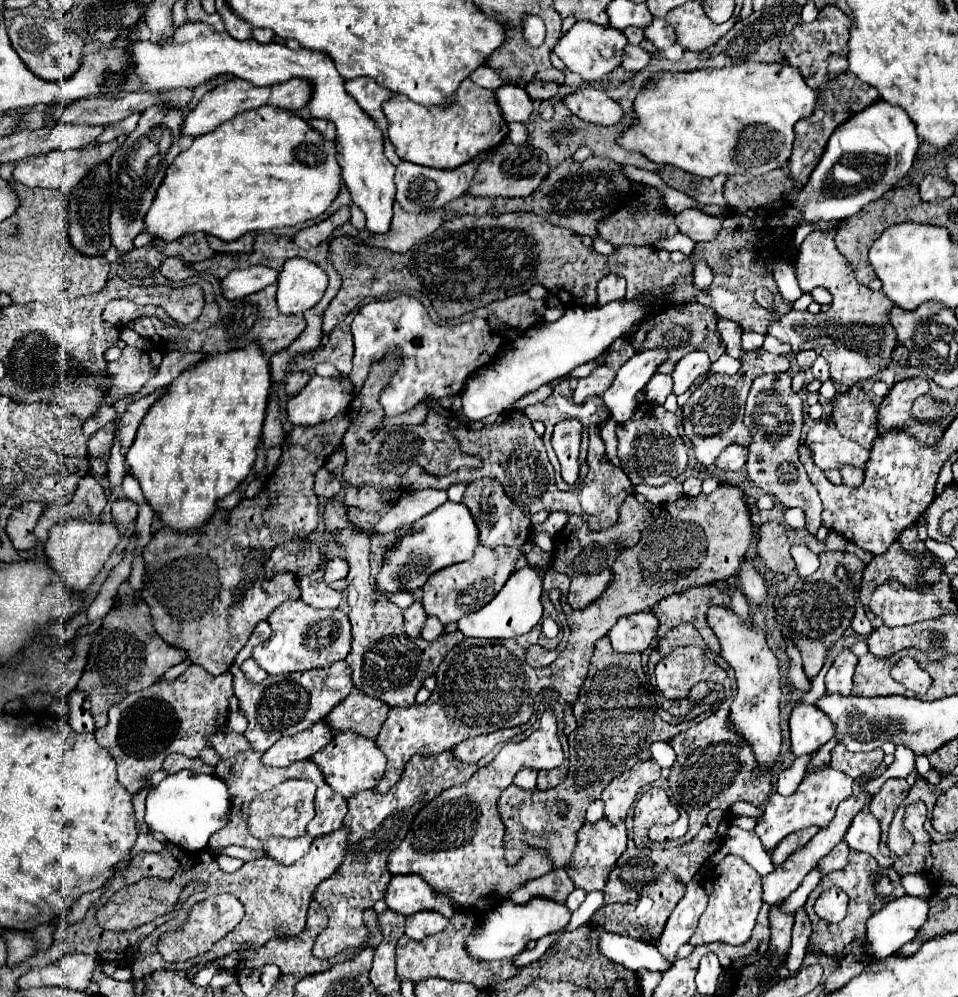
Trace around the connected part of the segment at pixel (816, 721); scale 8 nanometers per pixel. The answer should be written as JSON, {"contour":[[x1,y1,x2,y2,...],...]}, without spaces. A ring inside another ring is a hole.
{"contour":[[797,706,789,718,791,750,795,756,813,754,835,736,835,726,817,706]]}

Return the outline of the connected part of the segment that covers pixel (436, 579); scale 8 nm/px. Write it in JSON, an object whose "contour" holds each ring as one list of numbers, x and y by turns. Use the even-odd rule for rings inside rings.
{"contour":[[529,542,521,550,507,548,507,546,501,546,495,550,487,548,487,546,477,546,475,556,471,560,467,560,463,564,453,564,451,568,441,568,439,572,435,572,435,576,431,576,431,580,427,580,427,584,421,588,423,590,421,602,425,606,425,612,429,616,439,618,441,624,449,624,449,622,457,622,465,614,481,610,505,586,509,572,515,568,515,564,521,556,525,556,529,564,535,565,539,569,551,568,553,556,543,554,533,542]]}

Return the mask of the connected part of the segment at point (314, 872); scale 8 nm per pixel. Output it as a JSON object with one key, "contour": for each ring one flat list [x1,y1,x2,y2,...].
{"contour":[[341,826,339,830,327,834,327,836,319,836,313,840,311,850,307,852,307,856,303,856,299,862,291,864,291,866,283,866,271,858,259,858,259,860,251,860,245,862,235,874,225,874,219,870,213,854,209,854,207,850,203,852,195,852,189,856,189,864,177,872,173,878,189,878,191,882,209,882,207,890,201,892,201,900,211,896,211,894,233,894,241,900,241,904,245,906,245,916,243,920,229,932,229,936,225,940,219,940,213,944,213,948,209,952,203,952,203,956,197,956,195,959,181,962,165,962,159,952,157,952,157,934,145,938,135,954,135,962,133,962,133,980,139,980,159,968,169,968,169,970,187,970,194,964,209,964,217,958,227,956,233,950,241,950,245,948,259,948,263,946,267,940,275,938,275,936,295,936,303,930,305,926,305,916,307,916,307,908,309,902,313,900,313,892,317,888,317,884,321,884,325,878,331,878,333,872,339,868,339,864,345,860,347,856,347,826]]}

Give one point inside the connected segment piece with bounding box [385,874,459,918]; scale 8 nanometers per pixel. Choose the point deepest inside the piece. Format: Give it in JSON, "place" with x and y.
{"place":[405,894]}

